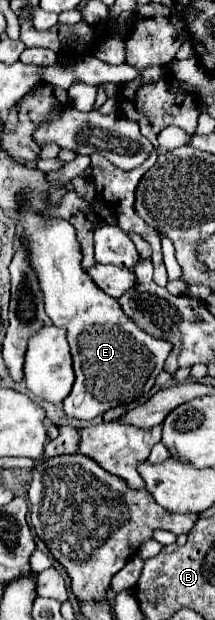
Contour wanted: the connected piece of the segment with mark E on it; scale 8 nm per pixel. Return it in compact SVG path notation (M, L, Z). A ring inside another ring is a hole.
M27 208L19 210L19 218L19 236L25 238L33 250L33 268L37 270L41 290L45 294L45 312L55 326L67 328L67 338L73 354L75 384L71 388L71 394L63 400L65 414L79 420L93 420L109 408L135 402L137 398L147 394L153 388L157 374L163 370L163 362L171 352L171 342L157 340L151 334L143 332L133 320L129 320L129 316L121 310L115 298L109 298L107 294L103 294L103 290L97 290L97 286L93 286L93 280L81 268L81 250L75 236L75 228L67 220L43 218L41 214L35 214Z

